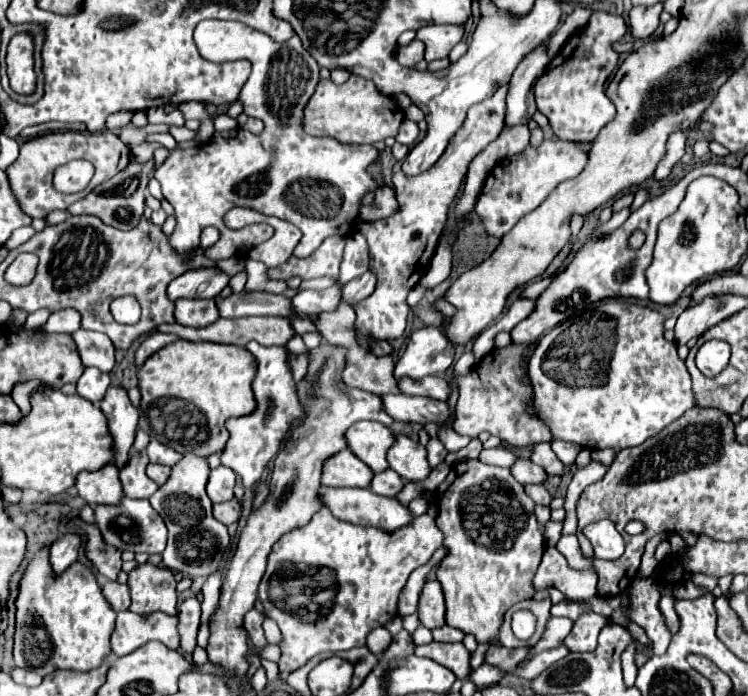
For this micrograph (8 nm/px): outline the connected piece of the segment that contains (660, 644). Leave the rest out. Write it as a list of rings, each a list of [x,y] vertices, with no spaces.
[[[635,579],[630,589],[628,613],[632,621],[641,626],[653,642],[652,656],[666,652],[672,633],[658,608],[661,598],[655,579]]]

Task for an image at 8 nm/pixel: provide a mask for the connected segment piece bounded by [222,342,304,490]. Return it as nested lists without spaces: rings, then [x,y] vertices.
[[[250,342],[246,346],[246,350],[250,350],[258,362],[258,374],[252,382],[252,390],[254,390],[258,406],[250,416],[232,418],[226,422],[230,440],[222,454],[222,464],[232,468],[236,474],[240,474],[244,488],[252,490],[252,486],[256,484],[254,480],[258,480],[258,476],[262,476],[266,464],[278,454],[282,440],[286,438],[286,434],[290,430],[290,422],[304,418],[304,408],[296,394],[296,382],[292,378],[290,366],[288,366],[286,348],[260,346],[258,342]]]

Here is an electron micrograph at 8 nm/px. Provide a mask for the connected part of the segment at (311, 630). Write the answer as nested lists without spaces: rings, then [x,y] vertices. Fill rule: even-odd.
[[[322,506],[322,510],[318,510],[318,514],[314,514],[314,518],[308,522],[308,526],[300,526],[300,528],[294,528],[290,530],[288,534],[284,534],[276,544],[274,544],[274,550],[268,558],[268,568],[266,568],[266,574],[260,582],[260,590],[258,590],[258,598],[262,600],[264,608],[266,608],[266,616],[274,618],[284,640],[280,644],[282,648],[282,658],[278,662],[280,666],[280,672],[292,672],[300,666],[304,666],[312,656],[316,654],[324,654],[324,652],[342,652],[342,650],[350,650],[350,648],[356,648],[356,646],[364,646],[366,644],[366,636],[370,630],[378,628],[378,626],[386,626],[386,622],[398,614],[396,610],[396,604],[398,604],[398,596],[400,596],[400,590],[404,588],[408,576],[412,574],[412,570],[416,570],[418,566],[426,564],[430,560],[430,556],[434,554],[436,548],[442,546],[442,532],[438,530],[434,518],[430,514],[424,514],[424,516],[418,516],[410,526],[402,528],[402,530],[396,530],[394,534],[386,534],[386,532],[380,532],[376,528],[362,528],[362,526],[354,526],[350,522],[342,522],[338,518],[334,518],[328,510],[328,506]]]

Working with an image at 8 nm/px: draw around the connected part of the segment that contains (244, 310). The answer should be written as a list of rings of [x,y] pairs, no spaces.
[[[242,292],[228,298],[214,298],[222,318],[242,318],[242,316],[294,316],[290,310],[290,298],[268,292]]]

